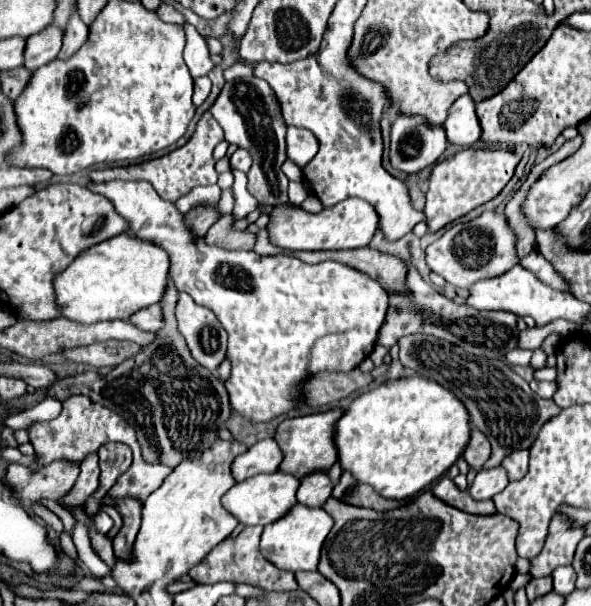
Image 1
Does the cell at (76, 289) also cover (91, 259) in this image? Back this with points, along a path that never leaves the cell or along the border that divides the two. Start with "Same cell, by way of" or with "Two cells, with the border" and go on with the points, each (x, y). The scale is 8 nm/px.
Same cell, by way of (86, 274)

